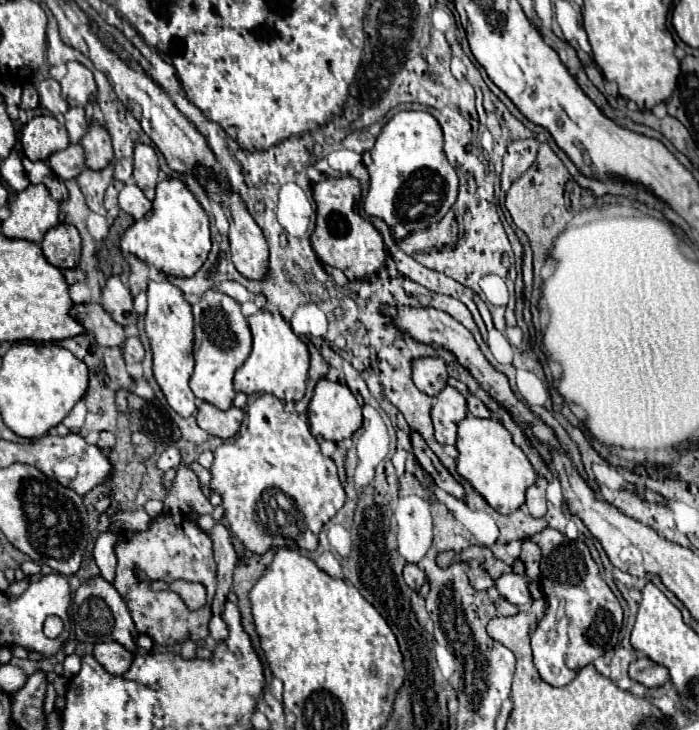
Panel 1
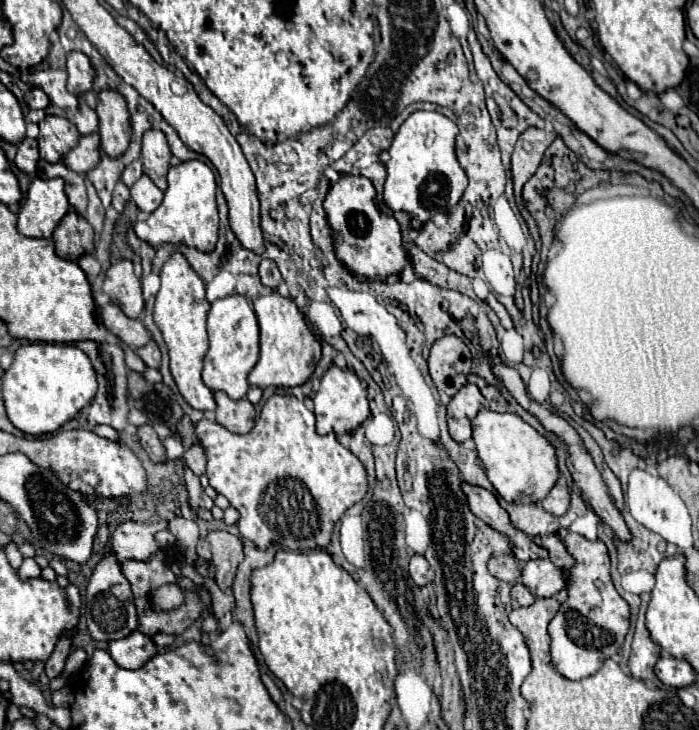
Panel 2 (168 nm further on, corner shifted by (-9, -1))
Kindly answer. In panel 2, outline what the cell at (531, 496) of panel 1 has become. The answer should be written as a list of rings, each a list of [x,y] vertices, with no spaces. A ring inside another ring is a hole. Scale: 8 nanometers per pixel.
[[[561,476],[541,504],[547,512],[551,512],[555,516],[563,516],[569,510],[569,500],[571,500],[571,492],[569,492],[565,476]]]

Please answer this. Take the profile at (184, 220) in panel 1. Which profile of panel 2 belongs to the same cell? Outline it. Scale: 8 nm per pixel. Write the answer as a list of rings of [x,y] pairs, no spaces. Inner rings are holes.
[[[201,160],[179,162],[169,168],[169,186],[165,190],[165,198],[157,210],[149,214],[147,220],[135,224],[135,234],[149,242],[151,246],[159,246],[163,242],[183,242],[187,246],[195,246],[203,252],[211,252],[217,242],[217,202],[215,202],[215,174]]]

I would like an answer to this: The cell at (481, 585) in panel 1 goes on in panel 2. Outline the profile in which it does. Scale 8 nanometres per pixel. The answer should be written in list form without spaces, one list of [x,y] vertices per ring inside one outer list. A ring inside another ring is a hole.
[[[499,554],[499,556],[493,556],[489,560],[489,572],[499,578],[499,580],[505,580],[505,582],[511,582],[515,584],[521,576],[521,568],[519,568],[519,562],[513,554]]]

